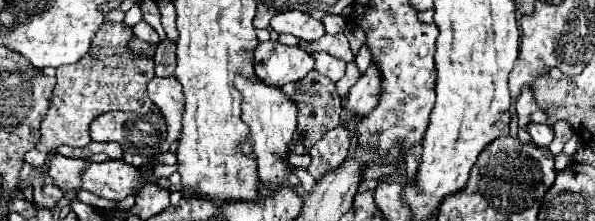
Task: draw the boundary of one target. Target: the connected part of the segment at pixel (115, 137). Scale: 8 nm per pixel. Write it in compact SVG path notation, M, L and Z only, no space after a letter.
M104 113L90 125L92 141L116 141L132 155L158 155L166 139L166 123L160 113Z

